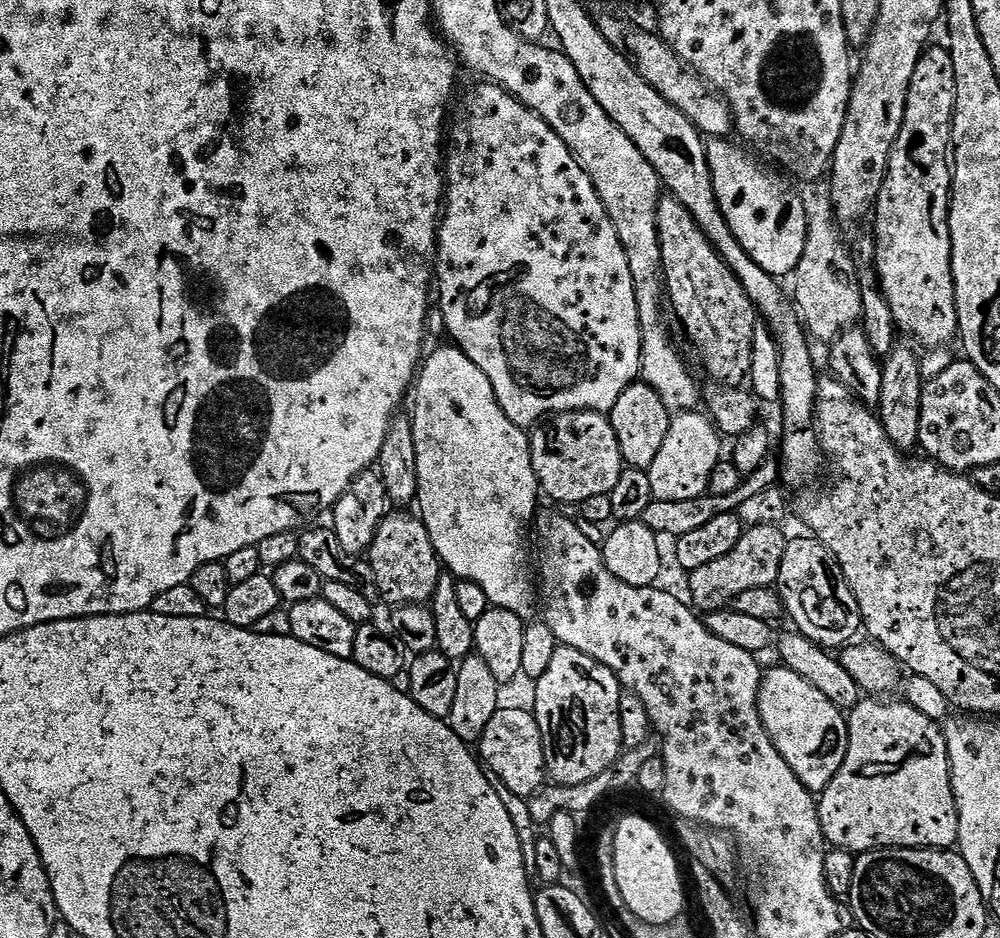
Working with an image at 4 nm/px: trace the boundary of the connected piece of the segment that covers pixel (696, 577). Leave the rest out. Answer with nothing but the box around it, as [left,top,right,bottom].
[687,524,785,614]

